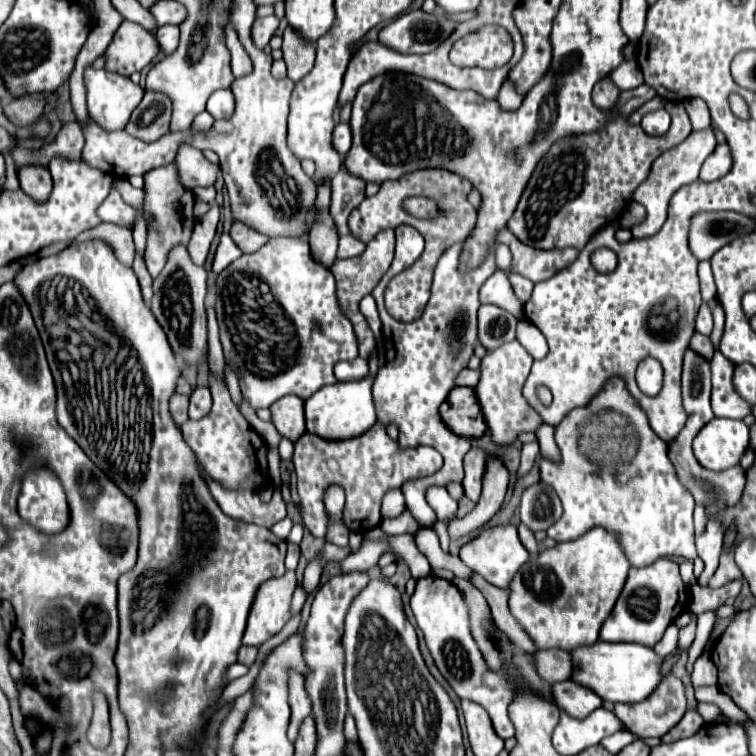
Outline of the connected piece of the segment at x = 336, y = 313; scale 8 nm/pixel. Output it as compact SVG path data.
M276 237L256 253L242 255L218 275L216 285L216 315L224 357L232 371L238 375L242 397L250 403L254 411L270 407L274 401L288 393L308 399L320 387L336 383L332 369L338 361L350 361L358 357L358 343L356 337L352 337L352 323L350 319L346 319L336 299L334 275L330 273L330 269L314 261L310 245L304 237Z

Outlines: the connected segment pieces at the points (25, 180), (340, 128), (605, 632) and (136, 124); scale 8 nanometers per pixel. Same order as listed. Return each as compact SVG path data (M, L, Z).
M24 165L18 169L20 189L36 201L46 201L52 191L52 177L46 167Z
M338 123L338 125L336 125L334 135L332 135L332 143L334 143L334 149L336 149L342 157L350 151L352 131L350 131L350 125L348 125L348 123Z
M658 559L648 567L642 569L630 569L628 581L610 613L610 617L604 621L600 629L602 641L630 641L654 647L662 633L670 623L674 623L684 611L688 609L688 587L684 585L678 563L670 559Z
M146 91L140 105L134 109L126 131L146 143L160 139L170 125L172 101L168 95L158 91Z

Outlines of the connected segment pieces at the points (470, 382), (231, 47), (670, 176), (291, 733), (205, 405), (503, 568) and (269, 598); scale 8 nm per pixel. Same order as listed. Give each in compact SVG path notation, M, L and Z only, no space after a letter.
M468 367L456 377L456 385L464 385L464 387L476 387L478 381L480 381L480 371L472 371Z
M228 25L226 33L226 47L232 55L232 73L236 77L242 77L244 73L250 73L250 57L244 53L244 47L238 43L238 35L232 25Z
M711 127L702 131L693 131L688 135L686 141L682 141L674 149L664 151L654 161L648 179L634 193L634 201L638 201L640 205L646 207L646 219L642 223L638 223L638 225L632 227L633 238L642 239L642 237L650 237L650 235L654 235L654 233L660 231L660 227L666 221L666 209L668 209L668 201L670 201L672 193L676 193L684 185L690 185L692 181L698 181L702 164L714 151L716 145L717 140Z
M296 673L290 675L288 689L290 689L288 701L290 701L290 709L292 709L292 717L290 717L290 725L288 725L288 739L294 743L302 721L312 715L312 707L310 707L310 697L304 689L304 679L300 675L296 675Z
M196 387L190 395L190 419L198 421L210 413L212 395L208 387Z
M502 525L502 527L492 527L492 529L482 531L474 541L464 545L460 549L460 559L472 571L482 575L488 583L492 583L500 589L508 589L510 581L514 579L514 573L518 573L518 569L528 561L528 551L522 547L516 527L514 525Z
M286 571L282 577L268 579L260 585L256 599L250 609L248 625L244 631L244 645L260 647L282 627L290 621L290 607L292 607L292 593L296 589L296 573Z

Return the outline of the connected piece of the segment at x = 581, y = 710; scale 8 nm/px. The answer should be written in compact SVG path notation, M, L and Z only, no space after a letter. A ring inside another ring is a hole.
M562 681L562 683L554 685L552 693L554 693L556 705L562 707L572 717L586 717L594 709L604 705L604 701L594 691L590 691L588 687L584 687L580 683L574 683L574 681Z

